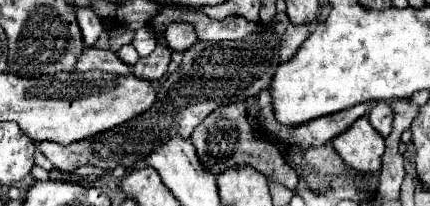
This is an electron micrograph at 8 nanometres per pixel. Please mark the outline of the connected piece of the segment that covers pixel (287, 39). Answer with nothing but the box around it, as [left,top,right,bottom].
[279,25,309,63]

